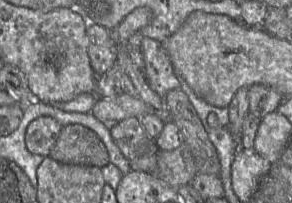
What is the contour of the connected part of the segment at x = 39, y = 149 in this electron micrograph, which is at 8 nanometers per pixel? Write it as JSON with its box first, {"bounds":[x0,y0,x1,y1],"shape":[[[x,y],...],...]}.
{"bounds":[25,116,61,156],"shape":[[[49,116],[32,120],[25,133],[27,149],[33,154],[48,156],[59,136],[61,127],[58,121]]]}

